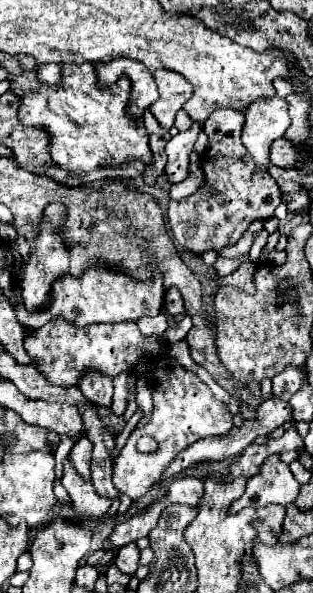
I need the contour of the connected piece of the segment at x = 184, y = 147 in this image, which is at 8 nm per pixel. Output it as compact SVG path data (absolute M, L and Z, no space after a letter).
M194 122L186 132L176 134L166 144L166 154L168 154L166 176L170 182L182 182L188 176L188 156L194 150L194 142L200 130L202 130L200 124Z

